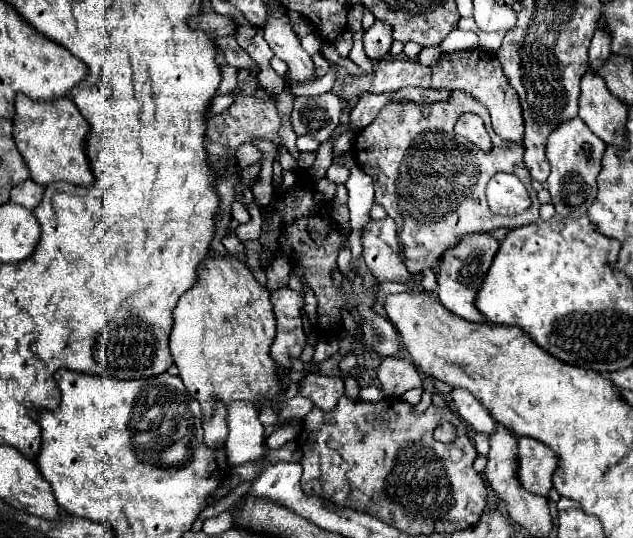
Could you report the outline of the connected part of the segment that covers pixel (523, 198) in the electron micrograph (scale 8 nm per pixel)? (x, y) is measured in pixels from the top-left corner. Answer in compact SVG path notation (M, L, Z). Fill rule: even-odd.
M499 171L487 183L487 205L495 214L516 215L525 211L531 200L517 175Z

